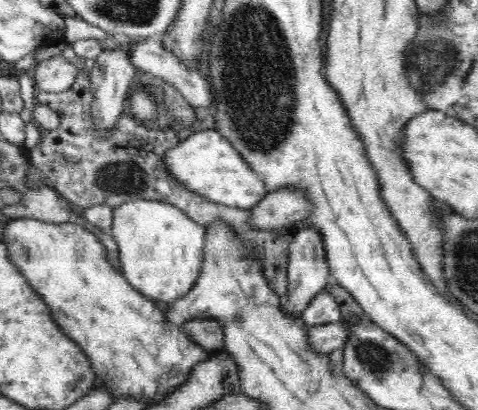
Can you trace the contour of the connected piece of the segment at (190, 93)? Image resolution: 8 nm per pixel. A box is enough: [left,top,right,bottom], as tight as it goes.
[130,35,211,108]

